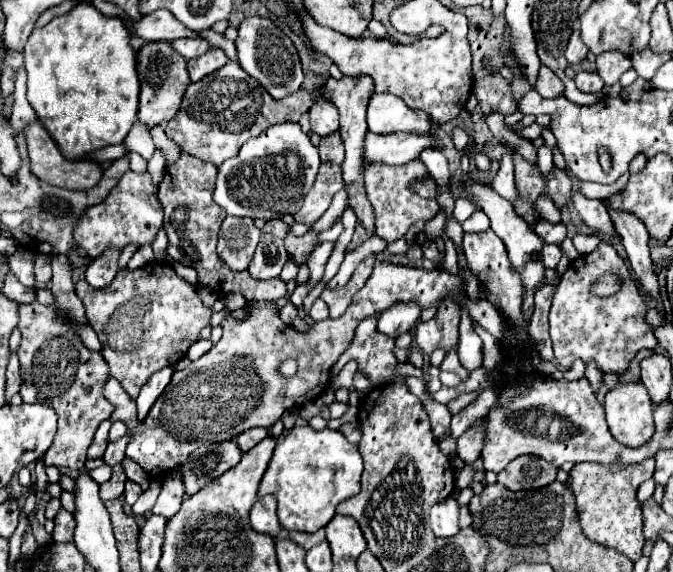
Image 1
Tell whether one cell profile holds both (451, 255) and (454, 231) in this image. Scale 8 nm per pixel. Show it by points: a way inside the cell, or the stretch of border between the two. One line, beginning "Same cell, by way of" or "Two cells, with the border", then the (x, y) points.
Two cells, with the border (445, 230), (446, 235), (454, 242), (454, 245), (456, 246), (458, 252)

